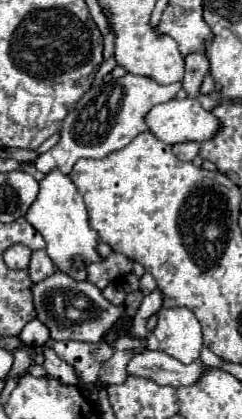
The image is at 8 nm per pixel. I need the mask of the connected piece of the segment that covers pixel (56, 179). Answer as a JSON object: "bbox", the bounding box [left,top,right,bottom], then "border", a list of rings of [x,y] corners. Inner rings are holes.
{"bbox":[26,171,104,281],"border":[[[60,171],[48,173],[40,181],[40,193],[32,207],[26,213],[26,221],[44,237],[46,241],[46,253],[52,259],[54,267],[66,275],[70,275],[76,281],[88,279],[88,265],[104,261],[98,253],[98,233],[90,225],[90,217],[86,213],[84,199],[80,197],[78,189],[72,185],[68,175],[62,175]],[[76,257],[82,257],[82,265],[76,265]]]}

